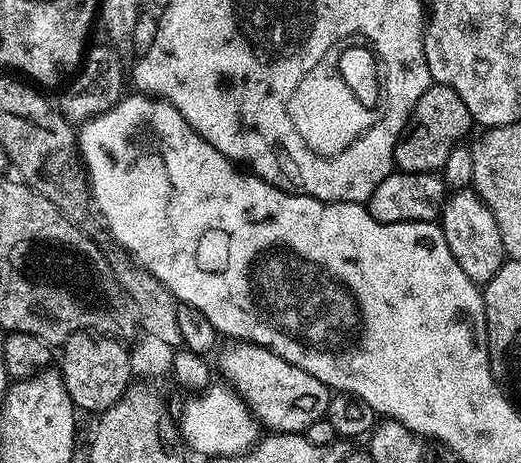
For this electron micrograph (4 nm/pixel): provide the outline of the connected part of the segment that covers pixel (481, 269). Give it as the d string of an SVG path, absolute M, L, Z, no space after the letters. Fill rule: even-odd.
M470 187L452 191L444 199L443 211L440 212L437 223L443 229L445 242L449 242L449 250L453 250L453 258L457 258L457 266L461 266L461 270L465 270L465 274L469 274L469 278L476 284L486 285L503 265L505 253L501 232L497 230L493 214L482 198Z

